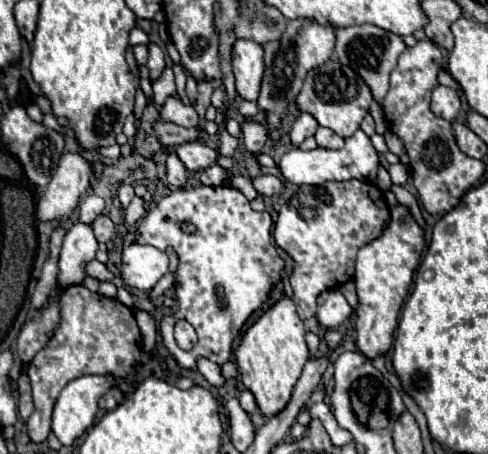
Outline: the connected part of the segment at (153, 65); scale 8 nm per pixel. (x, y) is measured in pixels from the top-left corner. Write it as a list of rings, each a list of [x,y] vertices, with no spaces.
[[[149,43],[149,61],[147,61],[147,67],[149,67],[149,73],[151,73],[151,81],[159,81],[159,77],[163,75],[163,69],[165,69],[165,55],[153,43]]]

